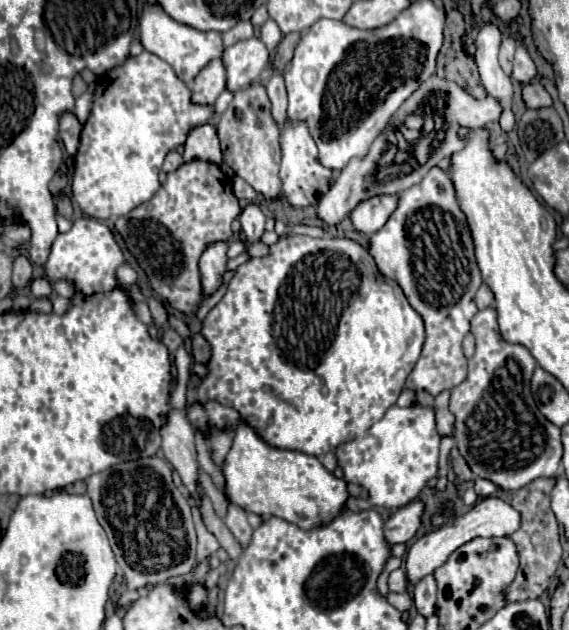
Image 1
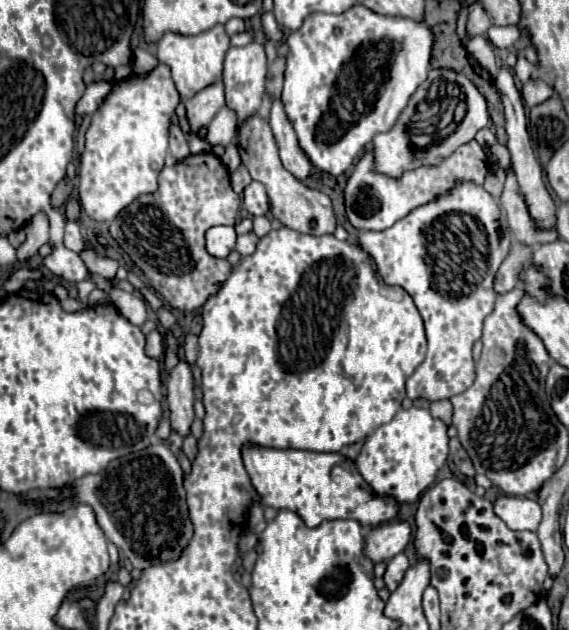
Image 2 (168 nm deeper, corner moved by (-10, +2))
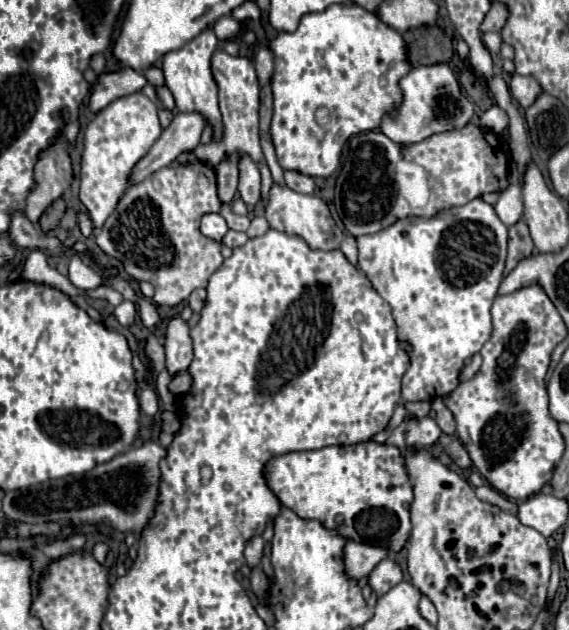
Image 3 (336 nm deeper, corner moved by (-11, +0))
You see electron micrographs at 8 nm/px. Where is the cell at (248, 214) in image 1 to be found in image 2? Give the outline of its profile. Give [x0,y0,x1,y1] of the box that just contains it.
[242,181,268,217]

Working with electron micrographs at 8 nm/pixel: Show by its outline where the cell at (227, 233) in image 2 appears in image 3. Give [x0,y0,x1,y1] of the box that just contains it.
[201,213,229,241]

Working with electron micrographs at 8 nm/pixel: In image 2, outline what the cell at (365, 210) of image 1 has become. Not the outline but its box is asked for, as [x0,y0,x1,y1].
[344,141,490,231]

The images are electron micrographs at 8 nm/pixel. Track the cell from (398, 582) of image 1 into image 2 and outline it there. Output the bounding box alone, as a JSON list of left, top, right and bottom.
[384,553,410,591]

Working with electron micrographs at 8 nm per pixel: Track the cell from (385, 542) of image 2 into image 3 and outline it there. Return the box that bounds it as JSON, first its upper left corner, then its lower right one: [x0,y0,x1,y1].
[345,539,389,579]

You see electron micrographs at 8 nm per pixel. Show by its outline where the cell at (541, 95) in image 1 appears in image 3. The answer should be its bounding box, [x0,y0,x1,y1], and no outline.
[509,75,543,109]

